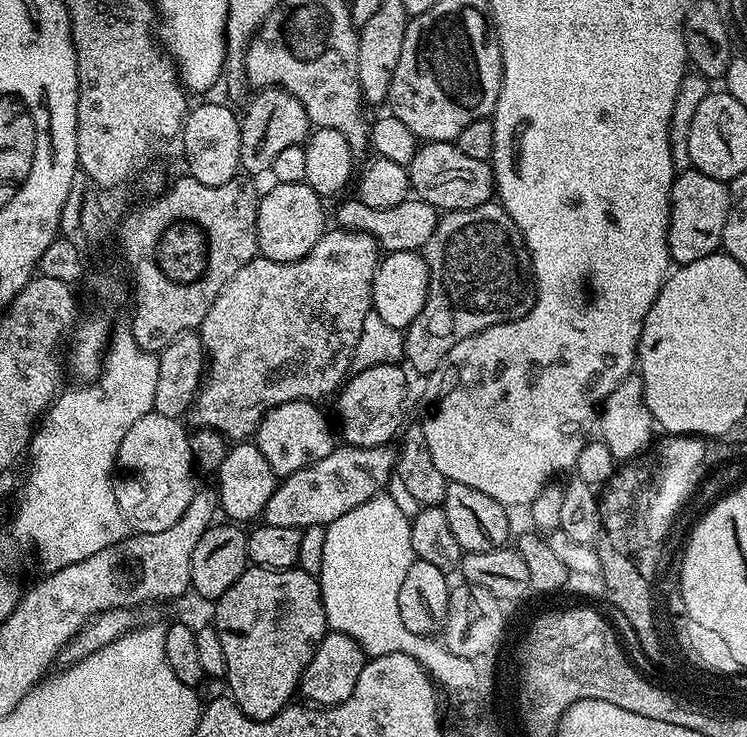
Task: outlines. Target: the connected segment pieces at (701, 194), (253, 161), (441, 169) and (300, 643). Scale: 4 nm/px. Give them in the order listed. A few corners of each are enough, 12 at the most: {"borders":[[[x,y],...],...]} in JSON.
{"borders":[[[695,170],[672,182],[668,254],[698,262],[722,245],[728,186]],[[261,88],[240,116],[240,169],[267,175],[304,144],[308,115],[284,88]],[[454,142],[421,143],[411,191],[438,210],[489,203],[491,163]],[[249,566],[215,601],[231,699],[269,720],[329,631],[319,579]]]}

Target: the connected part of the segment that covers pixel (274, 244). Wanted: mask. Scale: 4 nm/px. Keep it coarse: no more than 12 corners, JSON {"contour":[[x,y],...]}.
{"contour":[[271,185],[256,215],[259,255],[294,262],[324,236],[325,201]]}

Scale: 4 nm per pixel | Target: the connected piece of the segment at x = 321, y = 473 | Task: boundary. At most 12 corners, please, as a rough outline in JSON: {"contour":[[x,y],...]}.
{"contour":[[333,448],[283,477],[263,523],[333,524],[381,495],[397,449]]}

